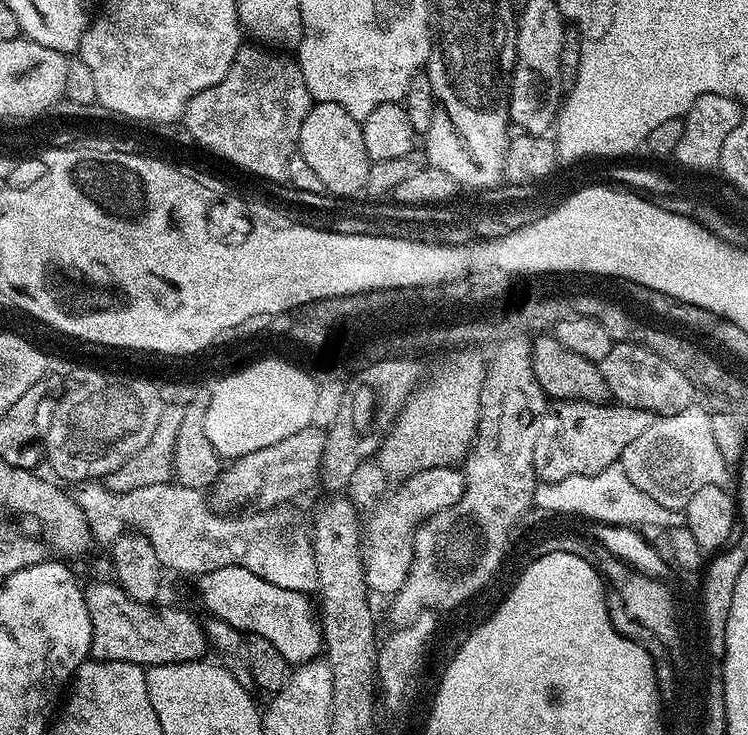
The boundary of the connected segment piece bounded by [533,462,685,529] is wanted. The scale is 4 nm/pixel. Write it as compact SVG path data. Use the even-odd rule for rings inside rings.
M618 462L610 465L602 474L598 475L574 475L571 478L564 478L559 482L552 483L539 481L535 488L533 505L546 514L552 508L584 512L584 514L590 514L596 518L610 520L616 526L633 527L650 523L674 529L685 525L684 513L681 509L650 506L649 496L642 494L630 482L630 478L627 478L624 468Z

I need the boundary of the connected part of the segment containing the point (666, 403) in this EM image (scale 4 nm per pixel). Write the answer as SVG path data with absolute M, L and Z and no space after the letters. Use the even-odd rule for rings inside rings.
M613 343L610 354L606 354L599 365L602 378L606 378L609 397L615 403L654 412L657 416L678 414L678 410L686 410L697 403L692 377L643 344Z

